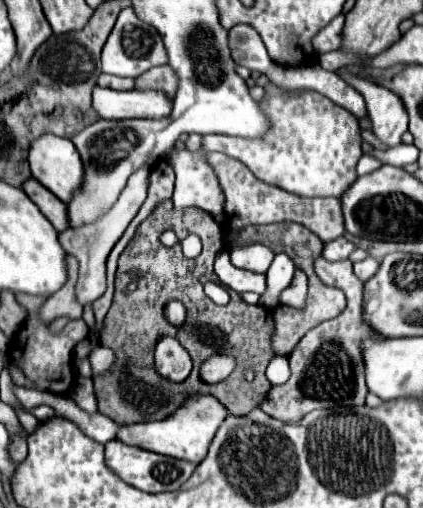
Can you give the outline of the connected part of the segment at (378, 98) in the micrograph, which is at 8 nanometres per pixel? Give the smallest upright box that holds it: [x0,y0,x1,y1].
[337,68,407,146]

